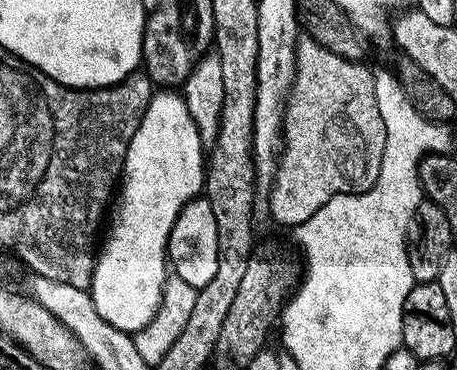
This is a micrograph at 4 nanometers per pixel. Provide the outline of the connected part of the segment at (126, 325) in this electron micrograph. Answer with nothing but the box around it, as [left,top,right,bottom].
[92,92,208,336]

